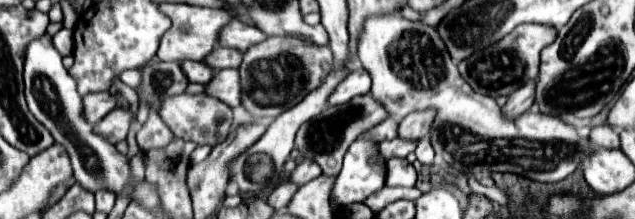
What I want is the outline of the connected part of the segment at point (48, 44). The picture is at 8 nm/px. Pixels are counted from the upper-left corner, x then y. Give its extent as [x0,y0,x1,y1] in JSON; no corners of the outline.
[24,34,130,194]

